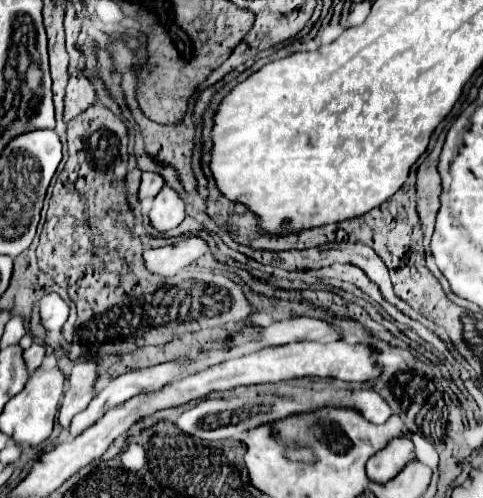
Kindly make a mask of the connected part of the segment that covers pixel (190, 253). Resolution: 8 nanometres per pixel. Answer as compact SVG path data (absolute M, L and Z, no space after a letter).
M190 236L190 238L176 240L168 246L156 248L156 250L146 250L144 262L146 262L148 270L152 270L160 276L174 276L190 262L208 254L208 250L210 250L210 246L204 238Z

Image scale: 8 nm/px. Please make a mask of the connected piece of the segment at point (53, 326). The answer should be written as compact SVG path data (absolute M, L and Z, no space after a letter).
M50 292L40 300L40 316L46 330L58 332L62 324L68 320L68 314L70 314L70 306L62 300L60 294Z

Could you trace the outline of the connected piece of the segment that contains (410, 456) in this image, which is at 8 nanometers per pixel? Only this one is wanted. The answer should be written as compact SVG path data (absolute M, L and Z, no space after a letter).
M392 438L386 448L376 452L368 464L366 474L372 482L388 482L400 474L408 462L416 460L414 444L408 438Z

